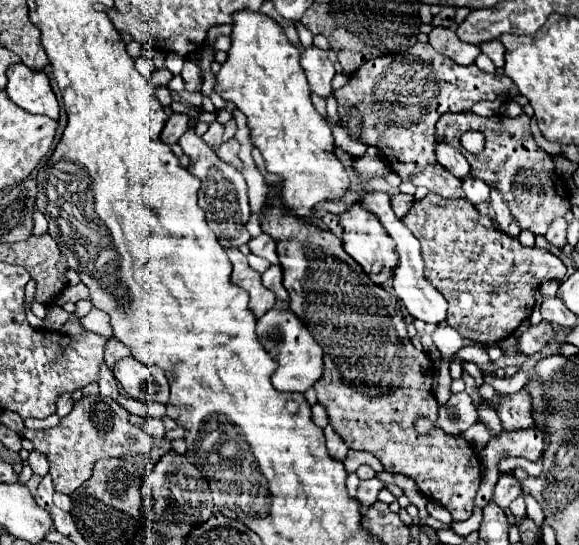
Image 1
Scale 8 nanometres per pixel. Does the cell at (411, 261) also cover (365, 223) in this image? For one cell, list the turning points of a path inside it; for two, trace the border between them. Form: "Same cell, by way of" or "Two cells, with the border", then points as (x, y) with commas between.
Two cells, with the border (361, 200), (364, 208), (373, 212), (373, 215), (378, 217), (386, 234), (394, 241), (398, 265), (394, 270), (393, 277)

